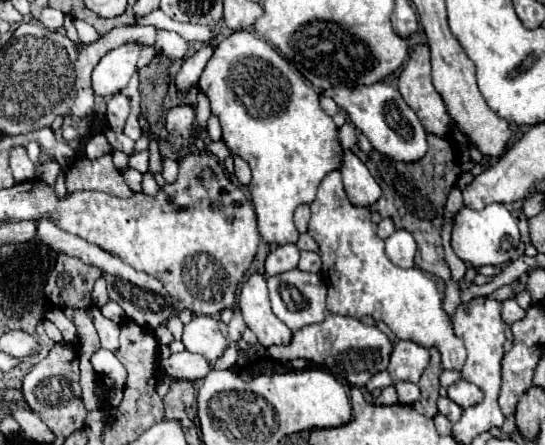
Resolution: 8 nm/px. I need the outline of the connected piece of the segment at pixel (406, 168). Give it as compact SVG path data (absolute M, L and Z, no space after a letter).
M428 134L426 140L428 140L428 152L418 162L398 162L398 160L392 160L380 152L376 152L376 150L362 152L358 146L354 146L352 152L366 164L366 168L370 170L370 174L374 176L374 180L382 188L382 196L386 200L386 208L380 210L382 218L388 216L394 220L396 228L402 228L402 230L408 230L414 234L416 244L418 244L416 266L446 282L442 308L452 318L452 314L456 312L456 308L460 304L460 284L456 280L452 280L450 268L444 262L444 248L442 248L440 230L442 230L442 214L444 214L446 198L448 198L450 190L456 186L456 180L462 172L460 162L458 162L460 150L456 150L458 140L454 140L452 134L446 134L446 136Z

